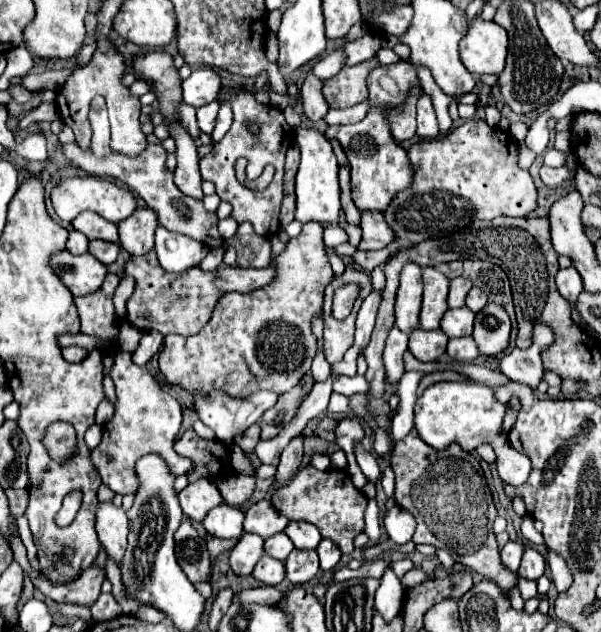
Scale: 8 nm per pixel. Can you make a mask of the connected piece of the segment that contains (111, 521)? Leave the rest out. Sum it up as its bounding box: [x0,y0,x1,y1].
[96,502,128,568]

